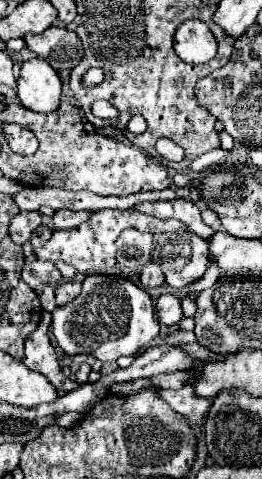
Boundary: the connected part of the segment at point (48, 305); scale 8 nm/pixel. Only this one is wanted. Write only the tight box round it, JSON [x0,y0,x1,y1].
[36,285,56,311]

